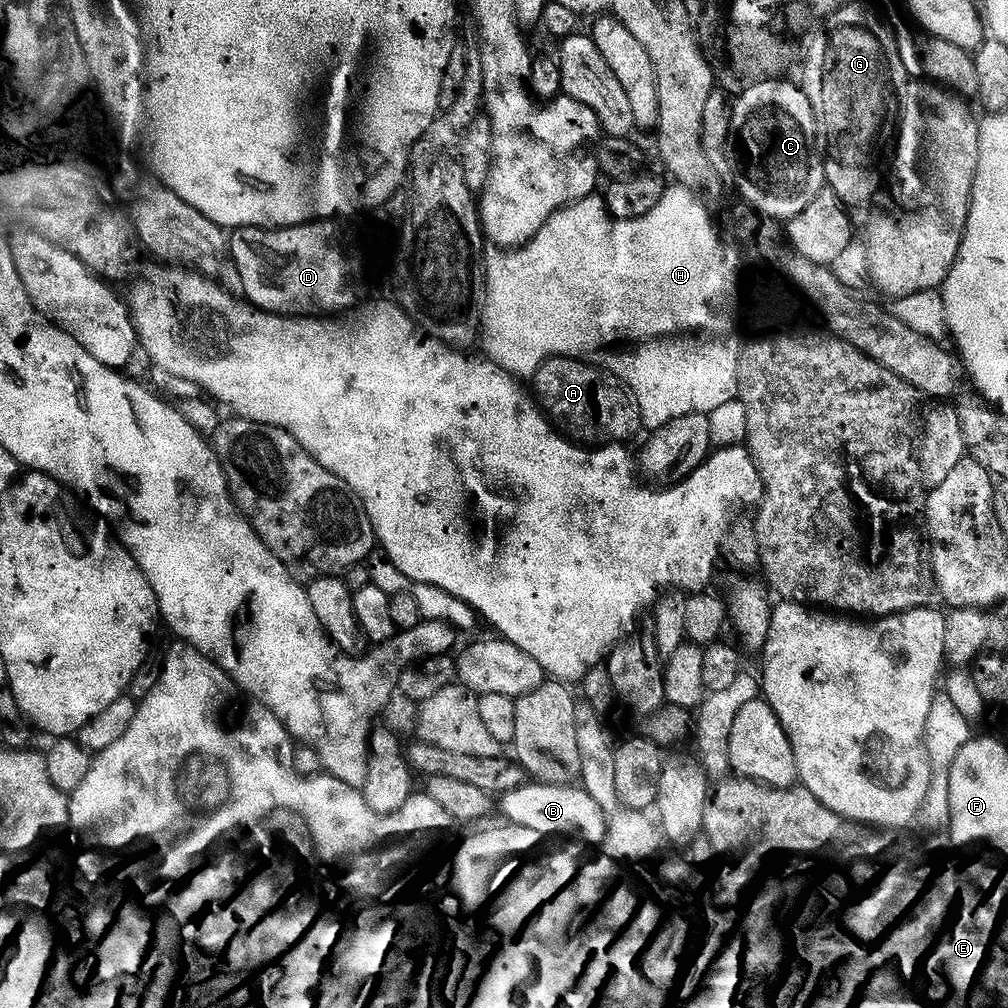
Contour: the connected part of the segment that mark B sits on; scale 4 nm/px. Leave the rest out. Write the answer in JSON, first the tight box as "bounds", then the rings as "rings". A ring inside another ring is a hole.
{"bounds":[499,782,607,845],"rings":[[[525,782],[518,790],[510,790],[499,797],[500,812],[509,825],[534,830],[543,838],[550,836],[577,836],[588,844],[603,845],[607,834],[607,818],[582,786]]]}

